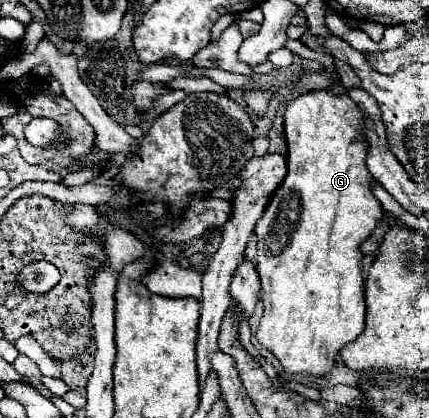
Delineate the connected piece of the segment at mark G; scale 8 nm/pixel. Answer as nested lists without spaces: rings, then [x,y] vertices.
[[[315,90],[315,92],[307,92],[303,96],[297,96],[285,112],[285,136],[287,136],[287,178],[285,182],[279,186],[279,190],[275,192],[275,196],[271,198],[267,212],[263,214],[263,218],[257,222],[255,226],[255,234],[257,234],[257,272],[261,278],[261,292],[263,292],[263,318],[261,324],[257,328],[257,340],[263,348],[267,348],[283,366],[283,370],[291,376],[297,374],[309,374],[309,376],[325,376],[331,372],[331,368],[335,366],[335,356],[339,354],[339,350],[353,342],[363,330],[365,330],[365,294],[363,294],[363,278],[361,278],[361,260],[363,254],[359,252],[359,244],[371,234],[371,230],[379,224],[383,210],[381,204],[375,200],[375,196],[371,194],[369,182],[371,182],[371,174],[365,166],[365,136],[361,132],[363,128],[363,116],[359,112],[359,108],[355,106],[355,102],[351,98],[347,98],[347,94],[341,96],[333,96],[327,90]]]

